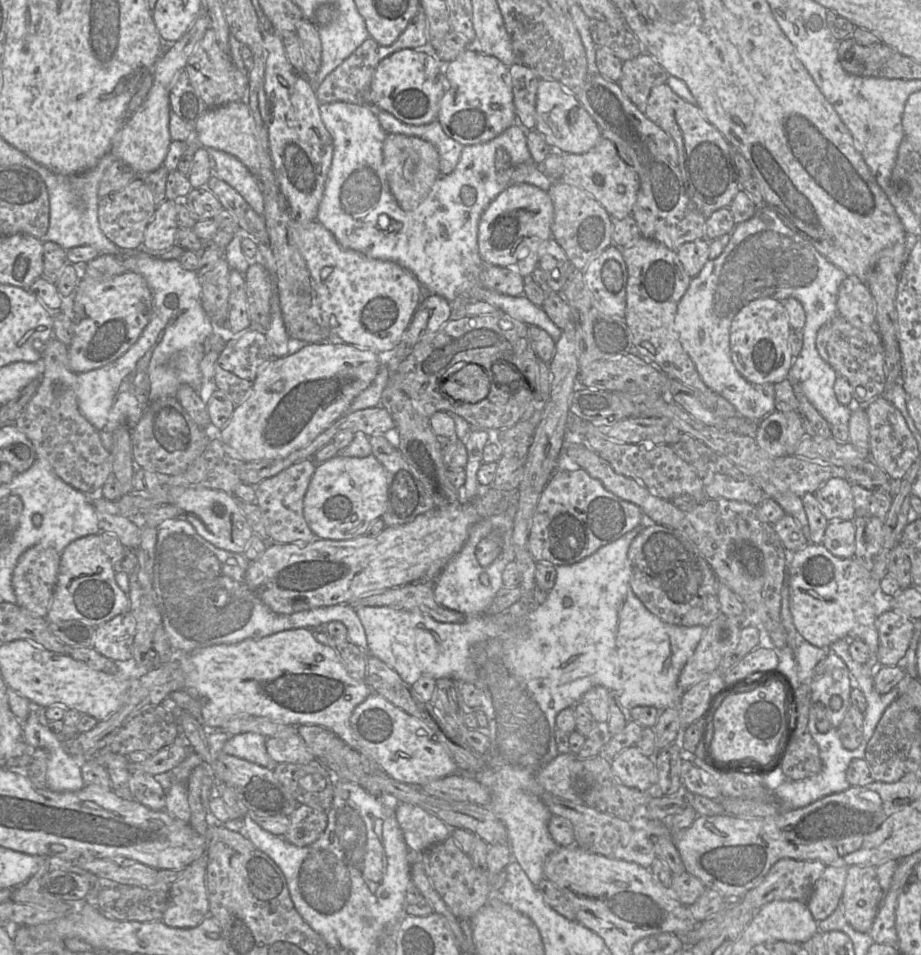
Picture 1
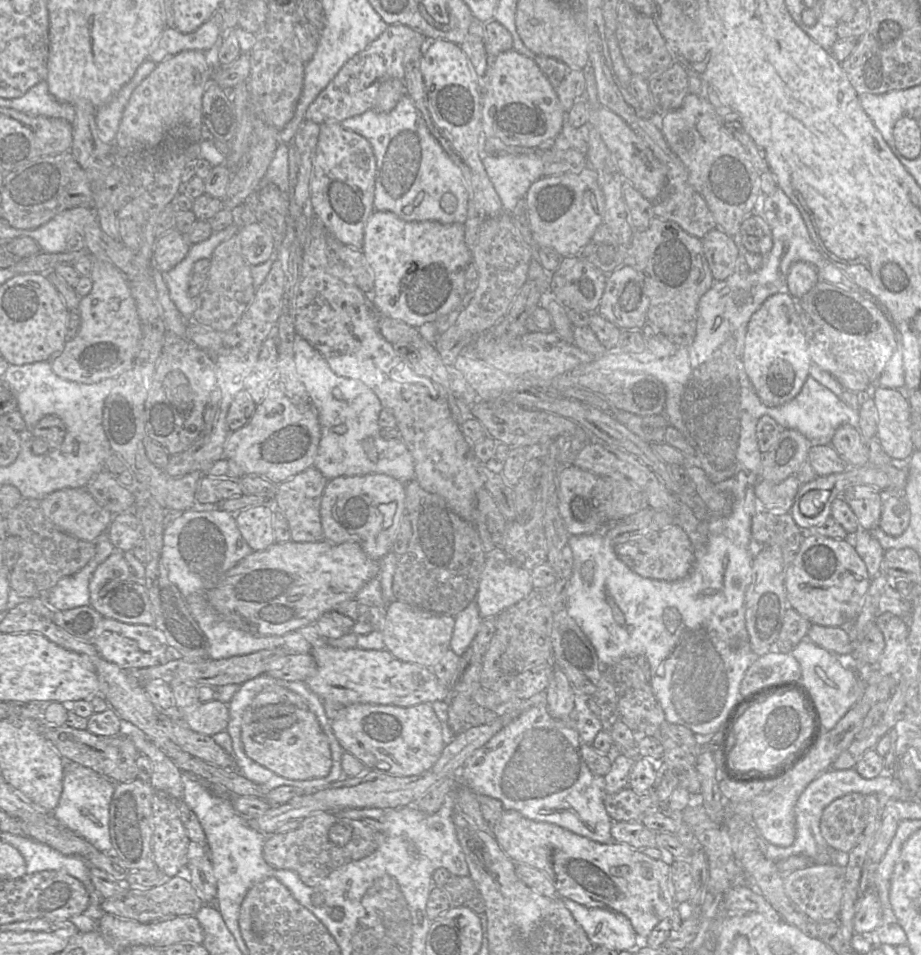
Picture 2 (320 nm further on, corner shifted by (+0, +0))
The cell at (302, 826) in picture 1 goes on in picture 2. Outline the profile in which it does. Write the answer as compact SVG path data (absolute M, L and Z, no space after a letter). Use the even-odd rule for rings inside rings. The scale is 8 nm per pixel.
M318 812L302 819L295 830L267 836L263 857L272 868L294 871L305 885L314 887L341 866L371 855L382 842L383 833L366 826L361 820L339 817L330 812Z

